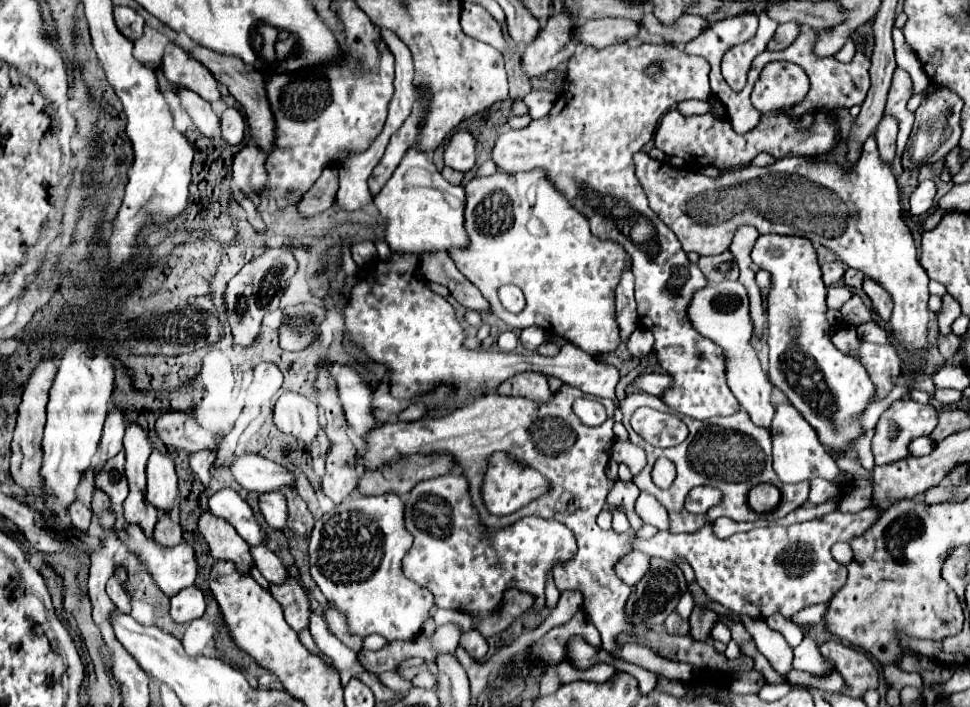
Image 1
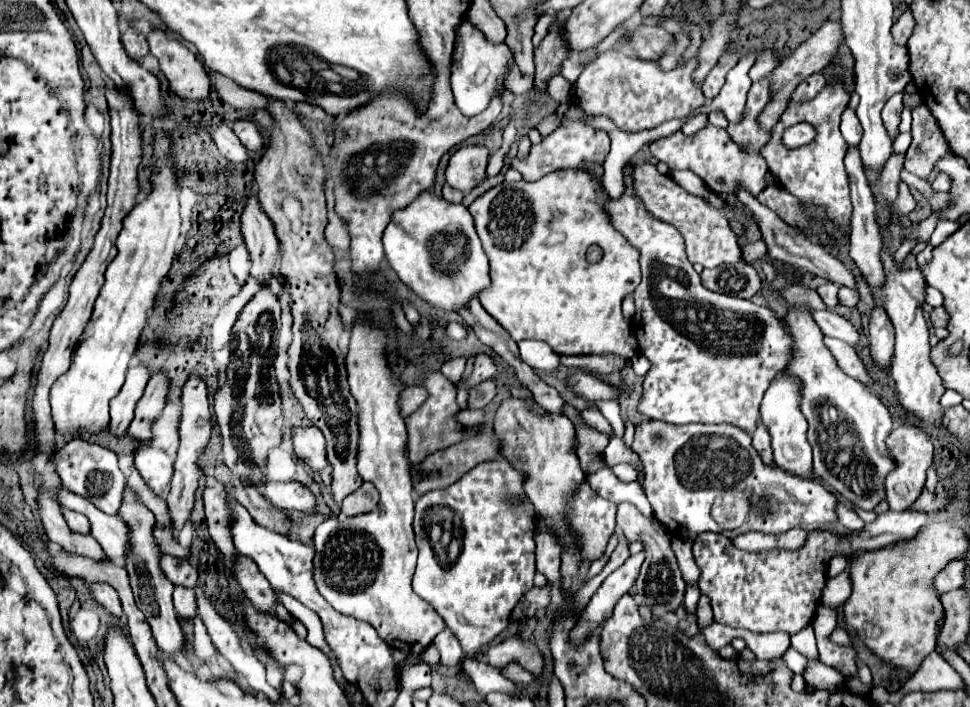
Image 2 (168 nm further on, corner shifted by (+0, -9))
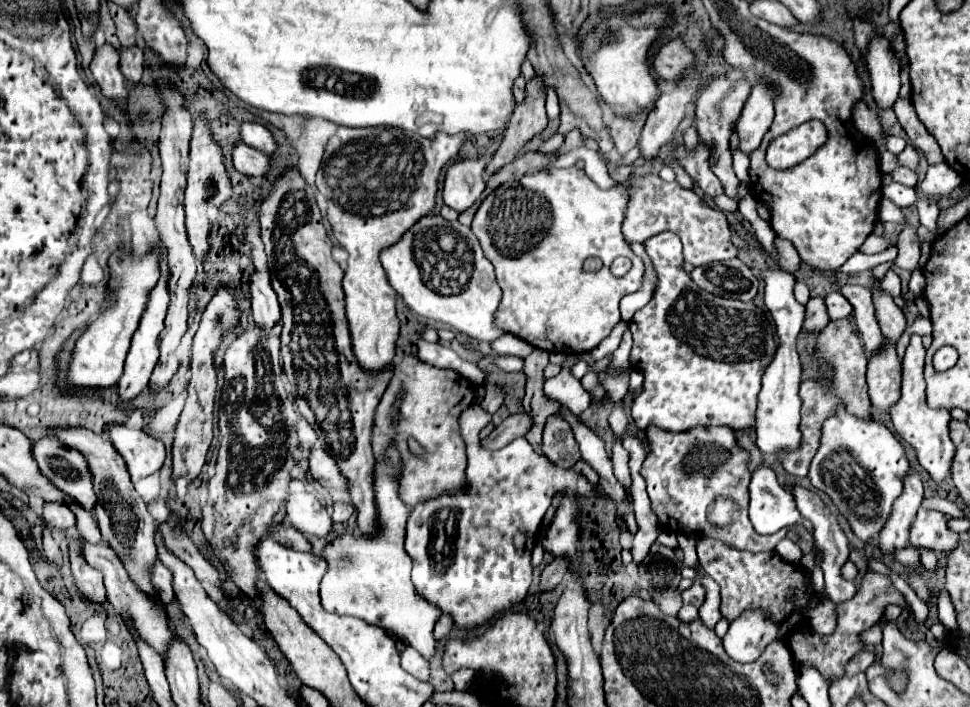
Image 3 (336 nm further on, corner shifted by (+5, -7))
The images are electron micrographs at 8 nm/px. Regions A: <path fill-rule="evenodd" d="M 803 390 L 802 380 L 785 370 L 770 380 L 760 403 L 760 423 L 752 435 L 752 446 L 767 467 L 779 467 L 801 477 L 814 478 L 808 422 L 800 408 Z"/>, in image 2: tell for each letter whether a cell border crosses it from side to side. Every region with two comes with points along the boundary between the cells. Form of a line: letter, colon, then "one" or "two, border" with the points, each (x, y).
A: two, border (761, 422), (770, 437), (773, 459), (776, 466)

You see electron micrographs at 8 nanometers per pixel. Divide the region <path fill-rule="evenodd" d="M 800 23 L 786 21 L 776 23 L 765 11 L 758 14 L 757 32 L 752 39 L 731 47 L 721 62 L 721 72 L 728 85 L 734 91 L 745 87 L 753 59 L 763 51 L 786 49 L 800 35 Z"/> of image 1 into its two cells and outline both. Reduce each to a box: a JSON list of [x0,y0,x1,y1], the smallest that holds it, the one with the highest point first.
[[721,11,780,91],[766,21,800,51]]

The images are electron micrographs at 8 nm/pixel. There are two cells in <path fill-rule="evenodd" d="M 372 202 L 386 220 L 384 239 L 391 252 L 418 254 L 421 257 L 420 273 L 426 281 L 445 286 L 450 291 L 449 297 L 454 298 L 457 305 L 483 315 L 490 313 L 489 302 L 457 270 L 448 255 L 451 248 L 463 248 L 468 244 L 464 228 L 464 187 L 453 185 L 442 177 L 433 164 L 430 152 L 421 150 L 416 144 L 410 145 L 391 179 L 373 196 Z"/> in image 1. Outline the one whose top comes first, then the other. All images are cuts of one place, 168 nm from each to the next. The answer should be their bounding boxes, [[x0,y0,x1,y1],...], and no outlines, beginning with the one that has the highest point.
[[372,144,468,257],[420,251,490,315]]

